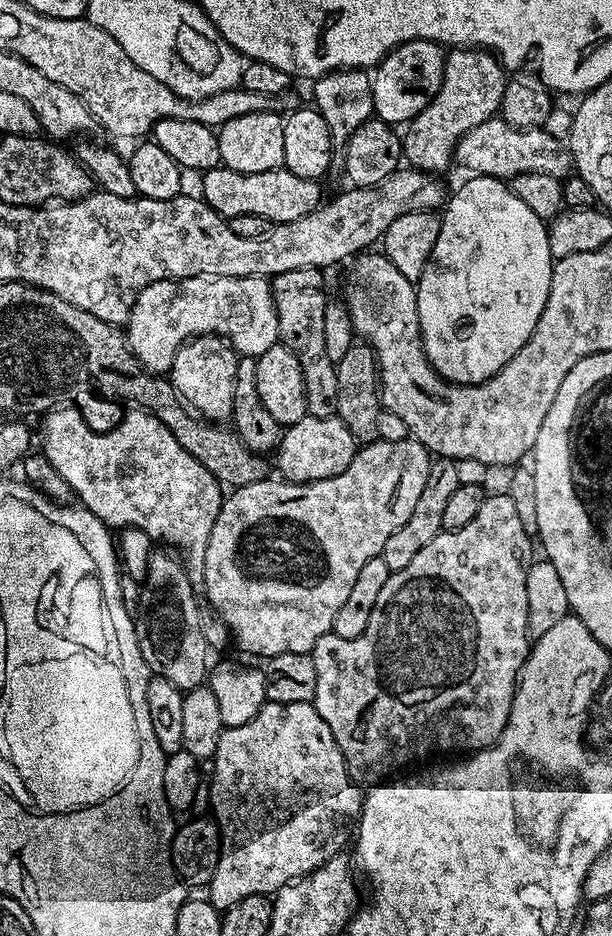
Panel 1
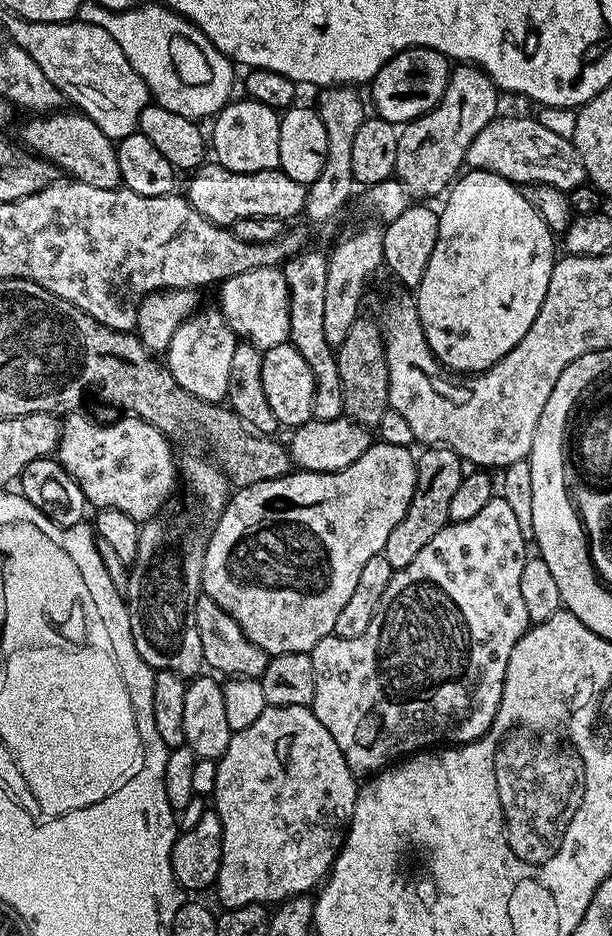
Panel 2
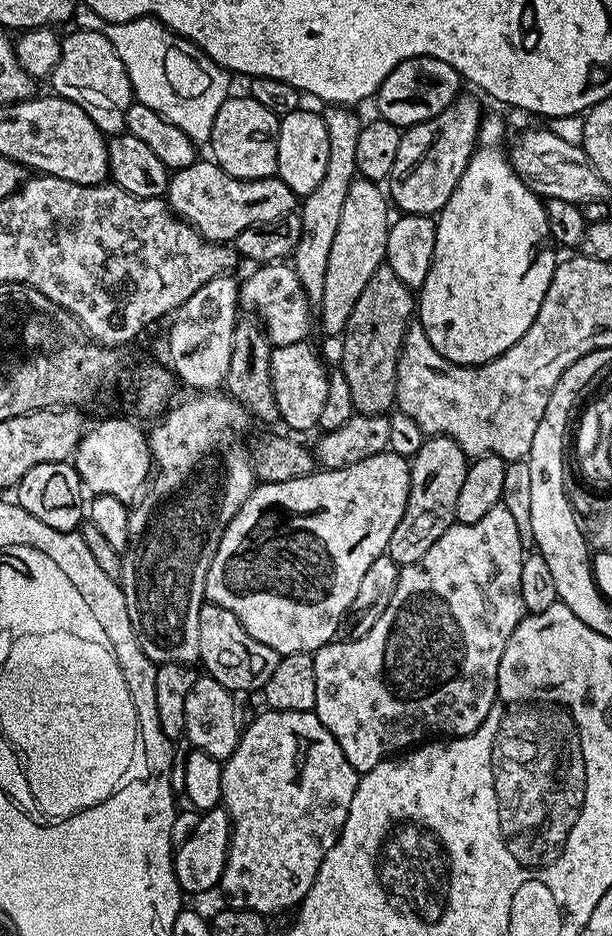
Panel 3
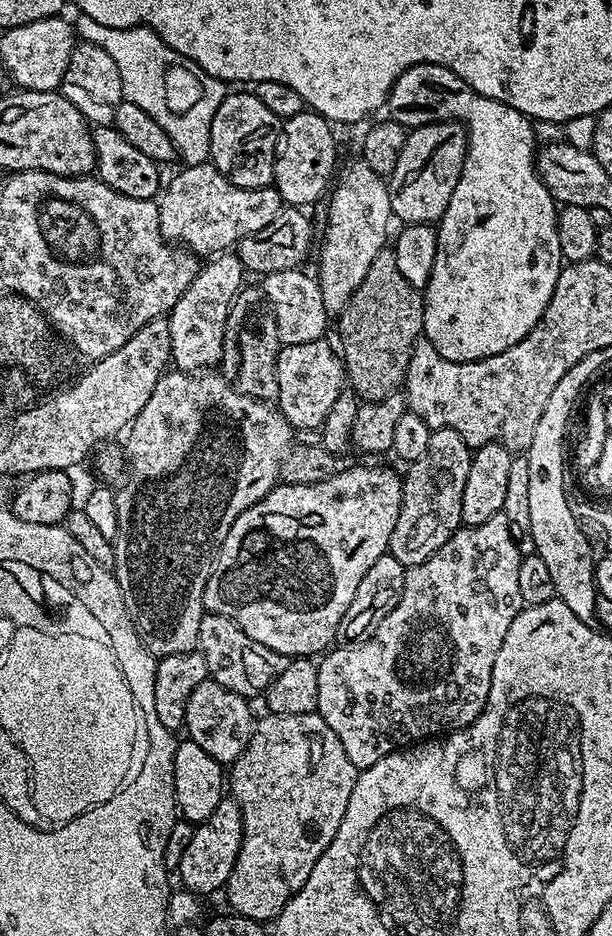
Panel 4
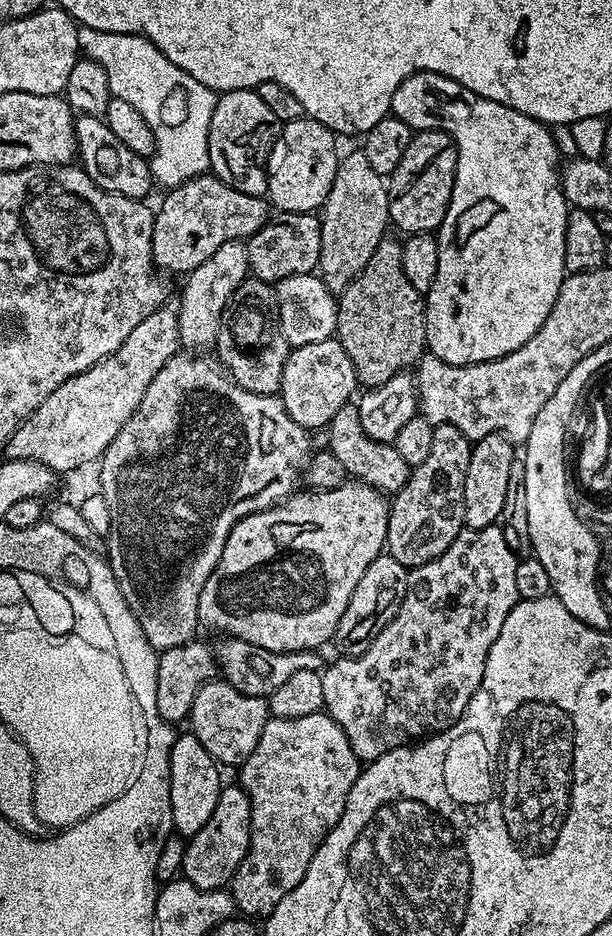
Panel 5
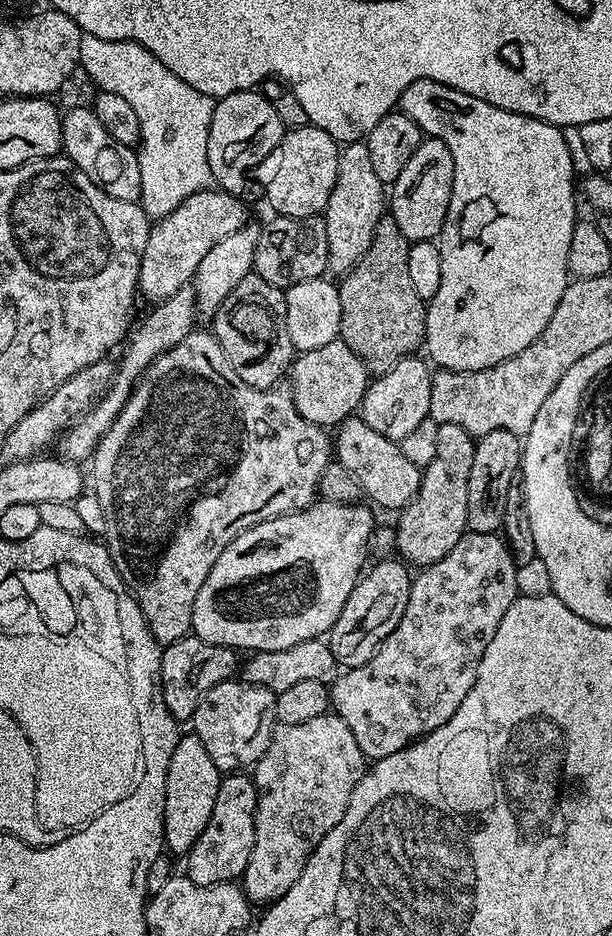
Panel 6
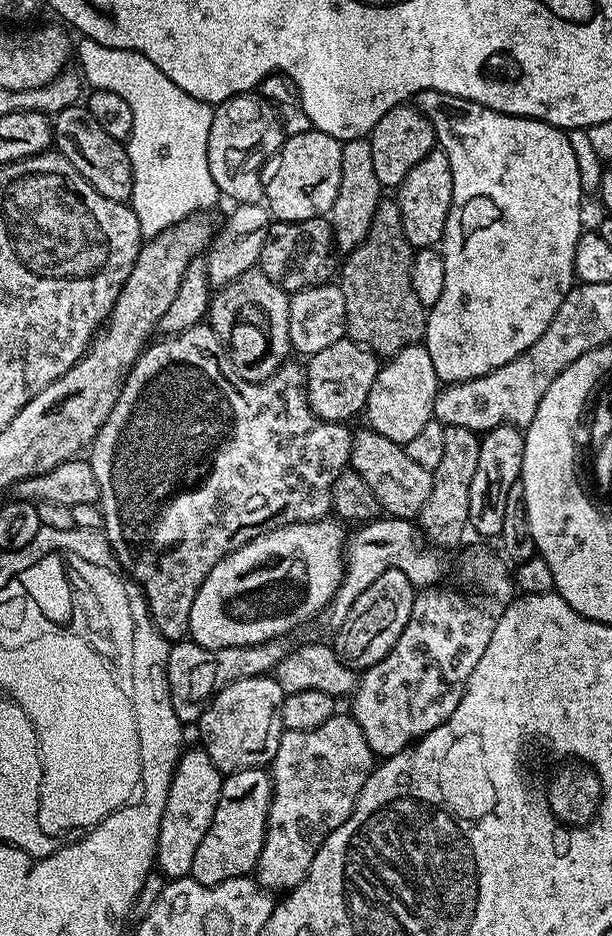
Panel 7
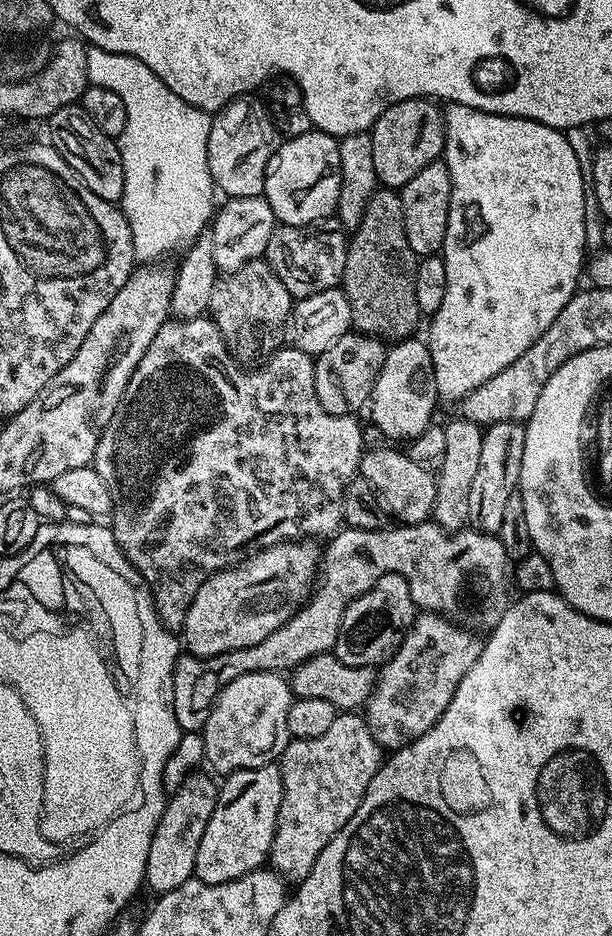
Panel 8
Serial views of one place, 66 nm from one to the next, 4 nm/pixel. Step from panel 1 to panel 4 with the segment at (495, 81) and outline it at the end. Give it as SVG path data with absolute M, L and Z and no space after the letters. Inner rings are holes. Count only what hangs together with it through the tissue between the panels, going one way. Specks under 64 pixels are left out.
M439 120L411 129L402 154L398 154L398 166L394 166L392 175L387 177L393 217L400 220L401 225L435 225L440 221L446 206L450 206L454 186L458 186L467 153L468 129L459 120Z

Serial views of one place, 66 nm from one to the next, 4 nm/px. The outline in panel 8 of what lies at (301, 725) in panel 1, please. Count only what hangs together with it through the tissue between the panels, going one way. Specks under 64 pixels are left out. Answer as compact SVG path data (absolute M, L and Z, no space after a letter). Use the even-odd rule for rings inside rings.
M344 710L336 715L333 724L323 734L318 734L318 738L289 739L278 761L284 783L284 797L278 810L276 833L270 853L271 867L285 881L299 882L308 877L310 870L314 870L318 854L322 854L322 850L326 850L326 846L340 833L342 826L346 826L346 822L354 818L374 774L378 774L385 759L385 753L374 738L367 719L352 710Z

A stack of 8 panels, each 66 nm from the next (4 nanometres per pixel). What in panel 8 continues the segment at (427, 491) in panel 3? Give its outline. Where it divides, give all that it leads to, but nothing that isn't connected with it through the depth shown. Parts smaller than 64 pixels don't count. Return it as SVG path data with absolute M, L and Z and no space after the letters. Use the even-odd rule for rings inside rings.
M457 418L443 425L446 430L446 454L440 459L436 478L436 497L432 507L435 523L448 532L458 532L470 520L470 490L478 475L478 462L482 462L484 428L473 420Z

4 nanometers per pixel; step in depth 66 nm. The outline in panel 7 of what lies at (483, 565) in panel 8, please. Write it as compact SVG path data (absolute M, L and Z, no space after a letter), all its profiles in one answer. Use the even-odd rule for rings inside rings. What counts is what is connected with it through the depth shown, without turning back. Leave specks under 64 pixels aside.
M377 518L365 523L358 532L350 536L346 544L346 563L344 566L344 581L340 583L340 589L336 592L336 599L330 605L333 625L339 626L346 618L350 606L358 598L378 574L390 568L400 568L406 578L417 589L423 590L435 585L440 576L440 560L431 552L431 547L424 548L425 539L406 518ZM185 638L168 649L168 685L174 714L181 725L195 725L209 700L226 684L232 684L244 676L258 676L275 669L286 655L280 642L255 644L249 648L203 648Z

